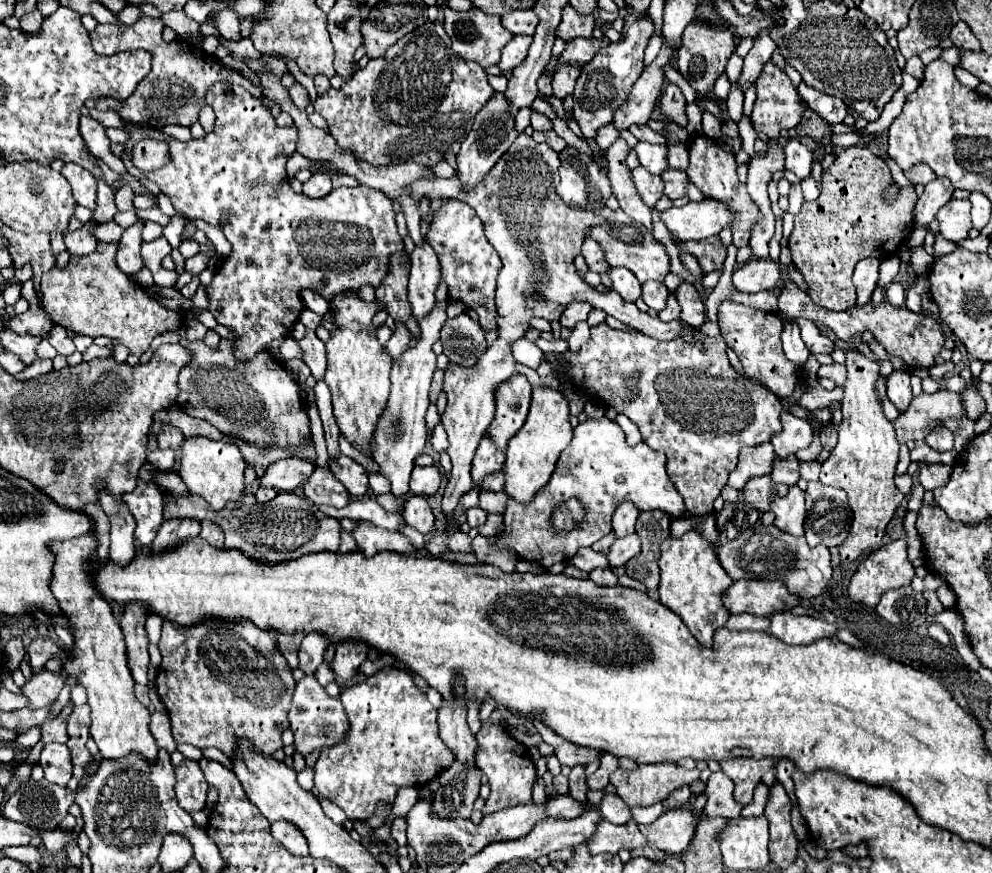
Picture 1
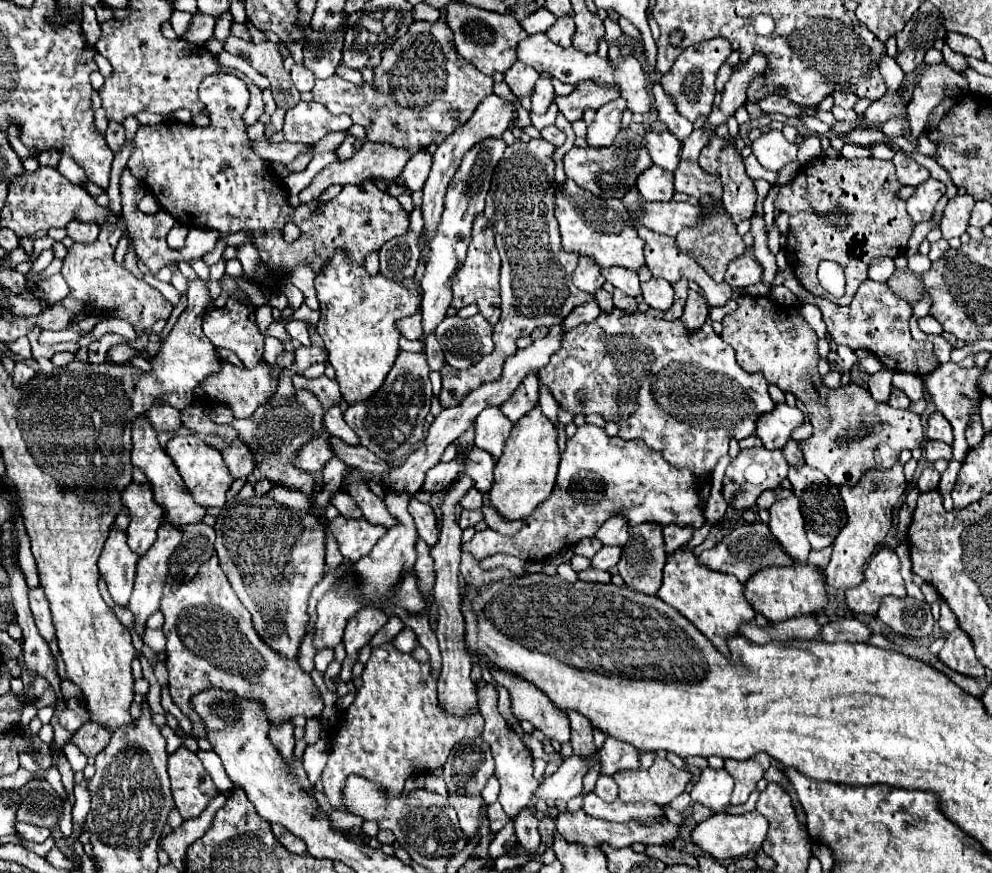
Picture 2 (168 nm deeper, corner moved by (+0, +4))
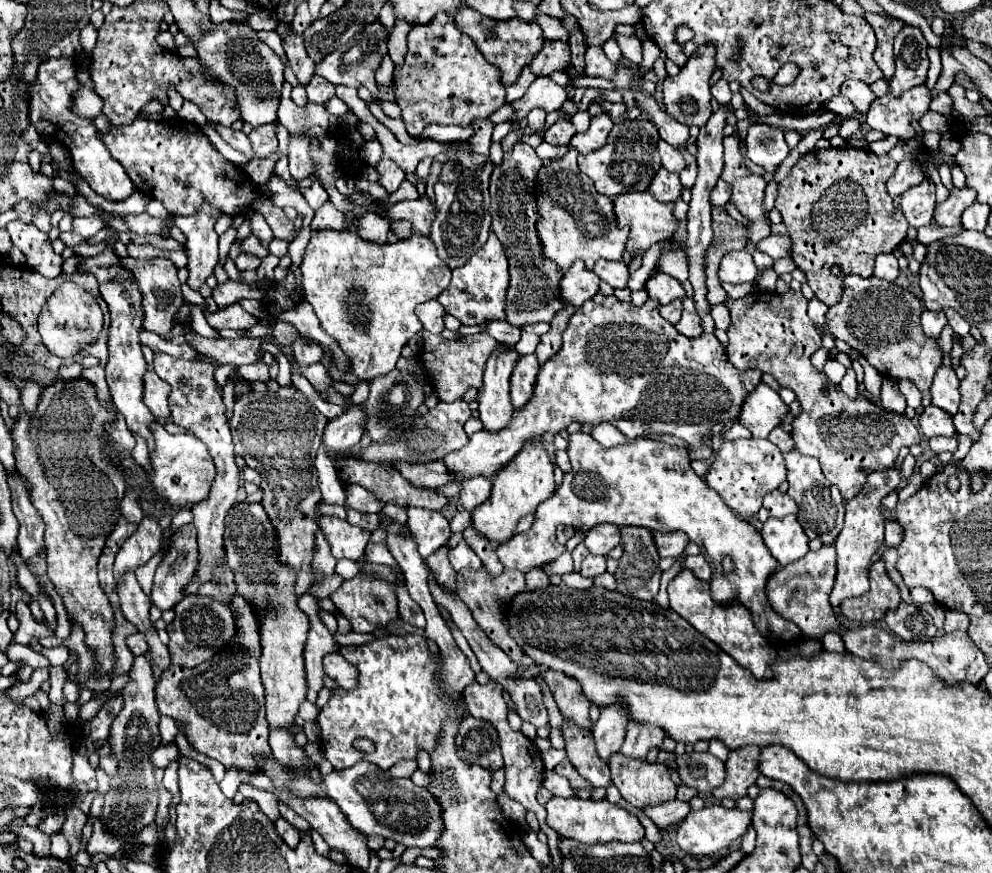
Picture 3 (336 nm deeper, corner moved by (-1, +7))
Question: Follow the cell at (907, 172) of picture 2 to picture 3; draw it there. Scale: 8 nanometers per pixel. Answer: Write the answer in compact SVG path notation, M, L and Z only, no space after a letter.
M904 159L904 161L896 167L894 175L892 175L892 177L888 179L888 183L886 183L888 195L890 195L890 197L896 197L896 195L904 193L906 189L910 189L912 185L918 185L922 179L926 179L926 177L924 177L922 167L916 165L916 159Z

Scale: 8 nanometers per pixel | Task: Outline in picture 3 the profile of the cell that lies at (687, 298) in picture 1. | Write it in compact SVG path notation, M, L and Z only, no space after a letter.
M686 297L686 299L684 299L682 319L678 321L676 329L678 329L684 337L698 337L698 335L702 333L702 327L700 327L700 317L698 317L698 313L696 313L696 307L694 307L692 297Z

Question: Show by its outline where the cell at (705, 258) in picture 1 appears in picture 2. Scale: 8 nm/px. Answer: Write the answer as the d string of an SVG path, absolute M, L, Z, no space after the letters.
M709 212L703 222L697 228L691 230L683 230L677 236L677 246L679 250L683 250L683 254L689 254L695 258L697 264L701 264L705 268L705 272L715 280L715 282L723 282L723 274L729 266L729 262L733 262L735 258L739 258L745 252L743 240L735 230L735 224L731 222L731 218L727 214L719 214L719 212Z

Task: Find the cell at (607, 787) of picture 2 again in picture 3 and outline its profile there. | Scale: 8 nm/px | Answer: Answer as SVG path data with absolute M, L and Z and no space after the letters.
M566 721L562 727L562 737L564 737L564 751L574 769L586 781L590 781L592 787L608 787L612 783L608 763L604 763L596 755L596 747L592 743L592 731L576 727L574 723Z

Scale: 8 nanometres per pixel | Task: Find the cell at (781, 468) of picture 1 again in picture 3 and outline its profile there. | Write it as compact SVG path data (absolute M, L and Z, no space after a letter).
M736 439L736 441L724 441L718 449L714 463L708 467L704 481L710 489L714 489L726 505L740 517L748 519L756 515L762 507L762 499L768 491L778 489L786 481L786 467L784 457L776 445L772 445L768 439Z

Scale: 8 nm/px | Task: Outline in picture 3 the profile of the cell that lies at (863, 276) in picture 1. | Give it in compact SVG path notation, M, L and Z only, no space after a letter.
M878 255L876 257L876 267L874 267L874 275L886 281L896 281L898 277L898 261L896 257L890 255Z

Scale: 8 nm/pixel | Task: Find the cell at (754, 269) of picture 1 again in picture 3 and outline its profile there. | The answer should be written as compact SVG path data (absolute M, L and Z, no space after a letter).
M730 251L722 257L718 267L720 281L752 283L756 279L756 265L748 251Z

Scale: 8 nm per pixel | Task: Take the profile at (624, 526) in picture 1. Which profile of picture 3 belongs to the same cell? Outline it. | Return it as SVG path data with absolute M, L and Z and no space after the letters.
M596 525L586 533L584 545L592 555L608 555L620 543L620 533L616 525Z

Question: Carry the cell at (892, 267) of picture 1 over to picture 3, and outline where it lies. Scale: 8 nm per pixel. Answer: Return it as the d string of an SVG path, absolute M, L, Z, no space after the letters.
M856 275L844 277L844 295L840 303L832 305L826 313L826 325L836 339L846 341L884 377L900 381L910 379L922 391L922 407L930 405L930 385L936 369L942 365L942 351L938 339L928 337L920 327L922 315L920 301L896 283L876 277L858 279Z

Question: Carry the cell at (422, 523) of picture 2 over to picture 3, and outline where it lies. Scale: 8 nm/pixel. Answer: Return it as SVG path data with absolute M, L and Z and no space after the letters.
M408 507L408 529L412 537L416 539L418 553L428 559L432 553L436 553L440 547L448 543L450 527L446 517L440 511L420 509L420 507Z

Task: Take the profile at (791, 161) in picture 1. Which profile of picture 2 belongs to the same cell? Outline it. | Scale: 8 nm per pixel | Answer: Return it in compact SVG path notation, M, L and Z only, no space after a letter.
M771 130L753 140L753 154L767 170L781 170L797 158L797 144L789 142L781 130Z

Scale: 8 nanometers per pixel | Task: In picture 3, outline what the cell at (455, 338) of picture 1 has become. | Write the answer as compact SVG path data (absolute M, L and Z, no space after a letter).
M490 321L488 329L486 329L498 343L506 343L510 347L514 347L520 341L522 331L518 327L512 327L508 321Z

